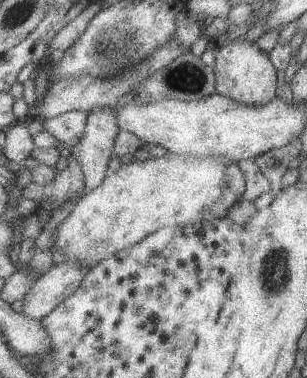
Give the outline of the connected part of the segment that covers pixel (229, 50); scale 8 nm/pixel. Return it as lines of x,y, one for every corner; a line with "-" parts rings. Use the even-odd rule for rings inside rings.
240,37
235,40
224,41
215,52
215,91
228,96
240,103
251,105
267,104
278,94
276,84
277,69
269,58
269,54
262,50
256,42

